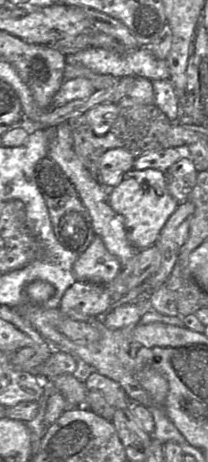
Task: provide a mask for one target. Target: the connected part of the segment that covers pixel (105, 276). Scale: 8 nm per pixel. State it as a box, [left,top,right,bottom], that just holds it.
[72,236,122,285]

